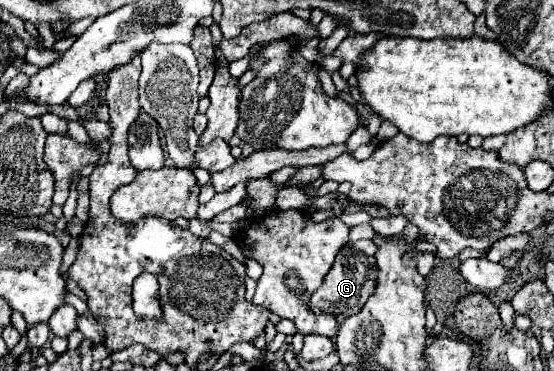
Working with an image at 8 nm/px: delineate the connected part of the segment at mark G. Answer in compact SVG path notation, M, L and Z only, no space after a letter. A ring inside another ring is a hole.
M355 241L341 247L339 255L331 271L325 275L325 283L311 295L311 311L313 313L335 313L341 317L355 315L365 301L371 297L373 287L377 287L377 261L375 261L377 245L373 241Z

